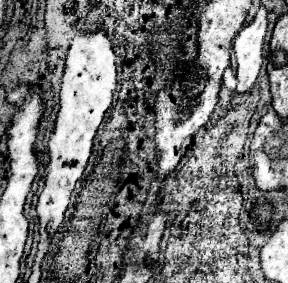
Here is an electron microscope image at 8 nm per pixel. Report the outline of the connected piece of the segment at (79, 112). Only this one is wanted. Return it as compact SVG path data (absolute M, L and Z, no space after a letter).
M104 30L86 36L76 36L72 40L64 64L64 76L60 84L60 108L56 114L52 136L48 140L48 156L50 156L48 176L36 206L40 218L42 244L50 242L50 238L56 234L58 226L64 220L70 194L88 164L92 152L92 140L96 136L100 122L104 120L106 110L112 104L114 90L116 90L116 56Z

